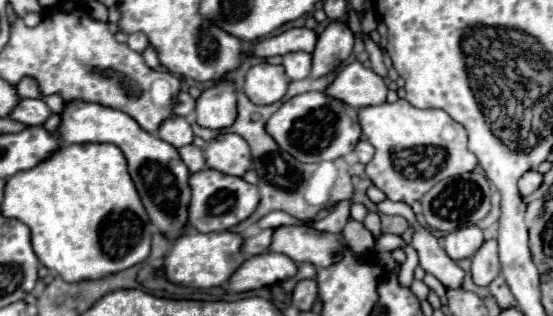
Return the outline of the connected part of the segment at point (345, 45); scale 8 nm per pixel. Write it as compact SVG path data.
M330 22L326 30L318 36L316 50L312 52L312 78L326 76L334 72L354 48L354 34L344 22Z

